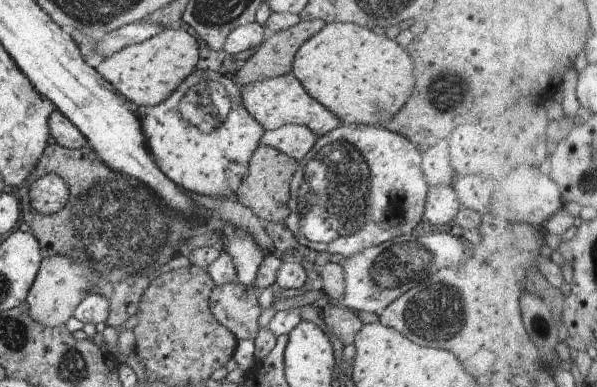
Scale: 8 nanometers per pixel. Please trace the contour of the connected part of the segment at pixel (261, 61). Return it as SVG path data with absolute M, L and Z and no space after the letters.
M301 20L297 25L274 33L240 66L235 80L241 85L292 73L293 60L300 45L317 35L326 23Z

